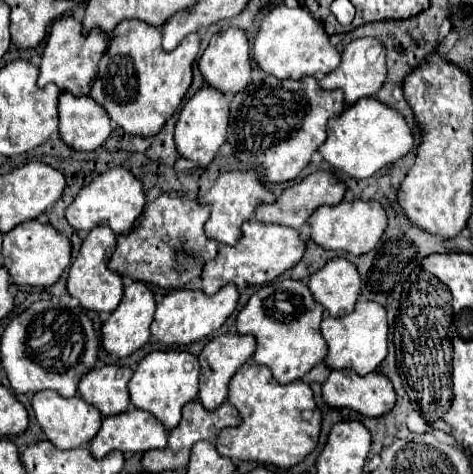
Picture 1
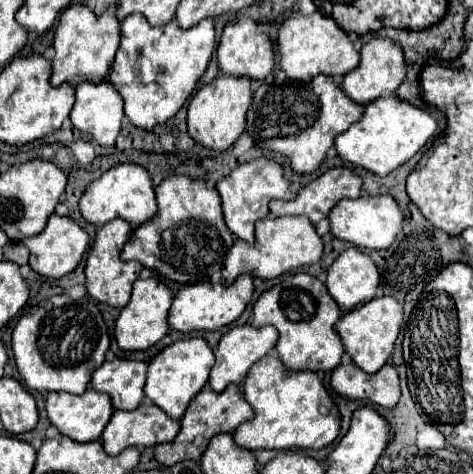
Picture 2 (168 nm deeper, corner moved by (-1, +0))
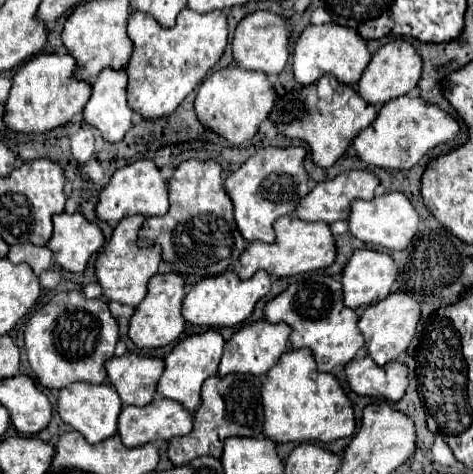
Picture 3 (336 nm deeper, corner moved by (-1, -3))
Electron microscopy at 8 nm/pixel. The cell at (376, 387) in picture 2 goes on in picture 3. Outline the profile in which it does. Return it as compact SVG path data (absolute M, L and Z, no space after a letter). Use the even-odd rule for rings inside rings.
M365 356L361 360L351 360L345 366L345 378L349 388L359 396L399 402L407 388L407 366L393 360L381 368Z

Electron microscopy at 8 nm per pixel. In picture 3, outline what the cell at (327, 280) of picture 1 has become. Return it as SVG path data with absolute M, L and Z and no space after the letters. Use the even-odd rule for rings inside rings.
M355 250L343 268L343 302L347 308L365 310L383 300L397 278L397 268L389 254L375 250Z

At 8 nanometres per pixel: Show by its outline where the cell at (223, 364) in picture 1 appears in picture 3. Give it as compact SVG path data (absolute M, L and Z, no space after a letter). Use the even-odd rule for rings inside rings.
M265 320L241 326L233 334L233 338L229 342L225 342L223 358L221 358L221 364L219 364L219 376L227 376L227 374L233 374L233 372L263 376L273 364L277 364L279 356L287 350L289 332L291 332L289 326L285 326L285 324L269 324Z

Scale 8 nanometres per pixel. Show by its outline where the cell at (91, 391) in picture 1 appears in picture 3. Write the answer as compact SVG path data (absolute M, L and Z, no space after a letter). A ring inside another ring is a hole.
M139 354L113 356L107 366L107 382L115 386L121 402L127 406L147 406L155 396L155 386L163 374L161 358Z

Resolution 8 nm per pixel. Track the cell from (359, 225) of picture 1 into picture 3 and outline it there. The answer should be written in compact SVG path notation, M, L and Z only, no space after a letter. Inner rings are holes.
M389 192L383 196L375 196L373 200L351 202L351 214L347 218L347 224L349 224L349 234L365 244L381 246L385 250L405 250L417 232L419 216L405 194Z

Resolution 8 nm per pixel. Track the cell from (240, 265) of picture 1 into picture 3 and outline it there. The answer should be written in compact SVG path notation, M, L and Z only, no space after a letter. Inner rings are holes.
M283 216L275 220L275 242L273 244L253 242L241 254L239 258L241 270L237 276L241 280L247 280L257 270L265 270L271 276L295 276L295 274L303 274L309 270L327 268L333 264L333 260L335 260L335 242L325 222L305 222L295 216Z

